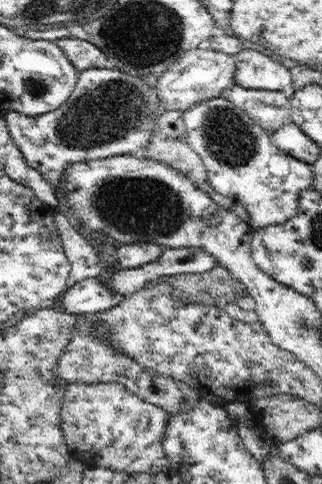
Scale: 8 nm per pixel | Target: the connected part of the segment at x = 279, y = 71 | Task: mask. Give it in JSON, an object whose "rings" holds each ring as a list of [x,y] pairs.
{"rings":[[[242,49],[236,55],[234,83],[245,89],[284,92],[293,96],[291,73],[274,58],[253,49]]]}

